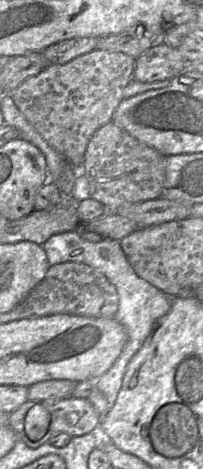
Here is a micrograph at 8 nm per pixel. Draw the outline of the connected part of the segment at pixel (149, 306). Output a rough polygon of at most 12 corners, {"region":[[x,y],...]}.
{"region":[[73,231],[43,244],[50,266],[85,264],[116,289],[127,341],[94,380],[116,401],[130,359],[169,311],[138,279],[118,240]]}

